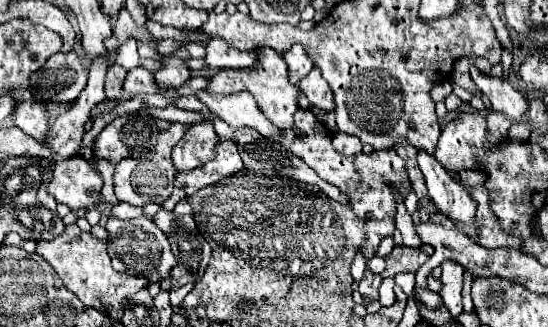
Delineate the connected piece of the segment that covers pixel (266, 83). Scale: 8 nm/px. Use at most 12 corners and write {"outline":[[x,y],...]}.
{"outline":[[273,49],[259,67],[223,69],[207,91],[249,91],[277,129],[293,127],[299,87]]}

